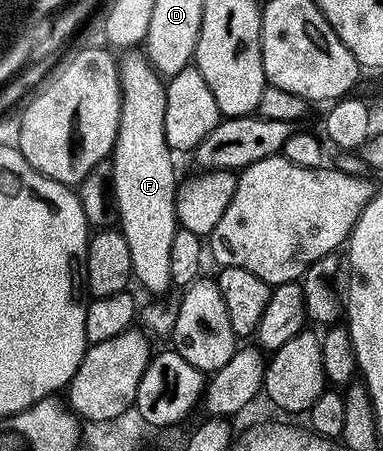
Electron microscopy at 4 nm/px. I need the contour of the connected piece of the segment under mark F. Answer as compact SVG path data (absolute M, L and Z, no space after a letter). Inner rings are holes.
M128 52L125 58L119 59L120 67L120 127L118 128L118 136L116 143L112 145L112 153L110 155L110 165L112 168L111 184L112 197L116 204L116 213L118 215L118 229L120 233L126 236L126 244L130 244L130 260L132 261L132 277L138 283L141 282L152 296L164 296L173 289L172 269L170 268L170 244L174 244L174 232L178 229L176 220L176 188L178 185L178 177L176 178L176 162L174 159L174 151L168 146L166 140L166 85L165 79L156 73L156 69L152 67L147 57L140 52Z

